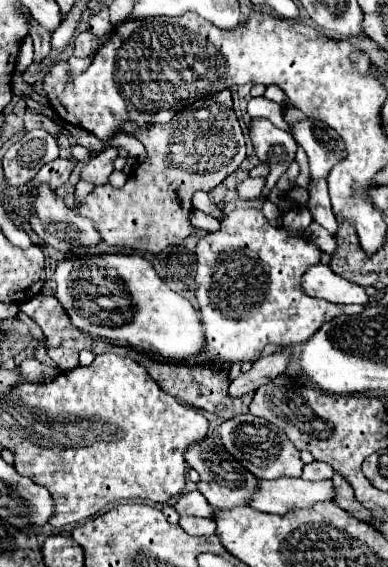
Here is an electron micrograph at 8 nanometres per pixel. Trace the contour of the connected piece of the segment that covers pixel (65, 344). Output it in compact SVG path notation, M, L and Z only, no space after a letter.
M35 297L35 299L29 299L29 301L23 301L19 305L19 309L29 315L45 333L45 345L47 345L47 355L55 361L55 365L61 369L61 371L69 371L73 367L77 367L77 355L79 351L83 349L89 349L93 353L117 353L117 355L129 355L129 349L127 347L115 347L111 343L103 343L103 341L95 341L87 335L83 335L79 329L73 327L73 323L69 321L69 315L65 313L63 305L57 301L57 297Z

